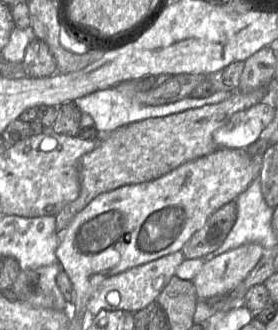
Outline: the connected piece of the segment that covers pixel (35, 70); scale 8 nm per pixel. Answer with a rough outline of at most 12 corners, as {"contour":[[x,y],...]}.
{"contour":[[28,44],[21,64],[29,77],[57,73],[48,45]]}

